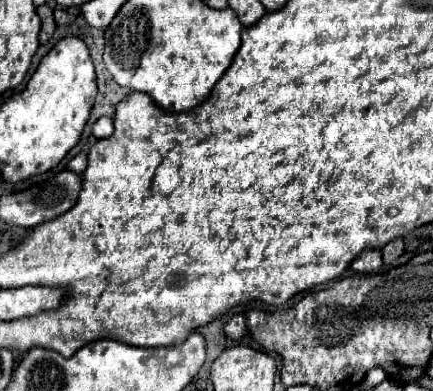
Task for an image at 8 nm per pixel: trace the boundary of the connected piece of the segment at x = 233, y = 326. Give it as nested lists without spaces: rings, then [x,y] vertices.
[[[236,314],[230,318],[230,322],[224,326],[224,334],[232,340],[240,340],[246,336],[246,318],[244,314]]]

